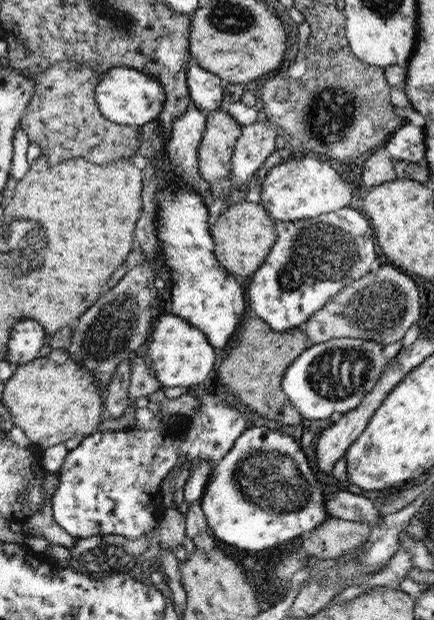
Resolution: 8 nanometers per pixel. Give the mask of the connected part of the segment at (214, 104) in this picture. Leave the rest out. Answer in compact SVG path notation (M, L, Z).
M195 62L189 65L188 89L191 93L192 103L206 115L221 108L223 81L216 75L203 70Z

